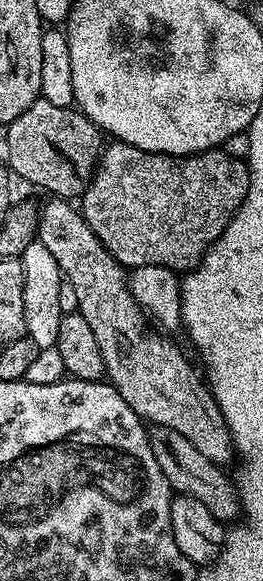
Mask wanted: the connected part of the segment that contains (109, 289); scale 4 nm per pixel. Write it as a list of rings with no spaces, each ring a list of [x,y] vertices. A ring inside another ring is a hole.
[[[51,197],[46,201],[48,203],[44,207],[38,208],[37,241],[41,245],[45,245],[45,249],[49,249],[49,253],[53,253],[53,261],[57,261],[65,282],[73,285],[79,306],[77,314],[85,317],[89,329],[93,329],[93,337],[97,337],[105,375],[111,386],[117,389],[117,393],[121,393],[121,397],[129,405],[129,409],[133,409],[133,413],[137,413],[140,419],[154,426],[173,429],[187,441],[192,442],[197,450],[209,460],[219,466],[226,466],[231,457],[235,455],[234,443],[227,422],[217,405],[215,396],[211,394],[211,388],[205,382],[204,376],[200,372],[198,375],[191,368],[190,361],[183,356],[182,351],[171,340],[174,338],[168,337],[158,330],[155,332],[147,328],[148,316],[145,314],[144,308],[140,307],[133,297],[128,272],[103,248],[101,241],[93,233],[93,229],[89,229],[82,210],[74,202],[58,197]]]

